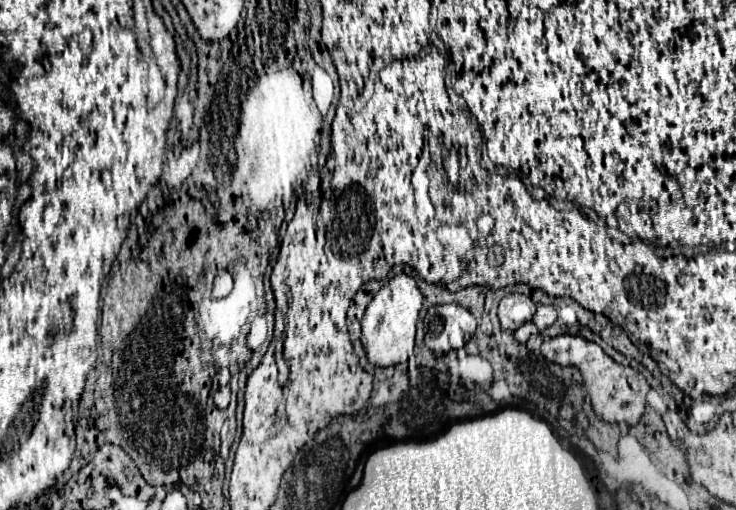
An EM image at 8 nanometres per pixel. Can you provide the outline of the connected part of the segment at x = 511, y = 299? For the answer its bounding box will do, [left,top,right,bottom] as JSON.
[498,293,536,329]

